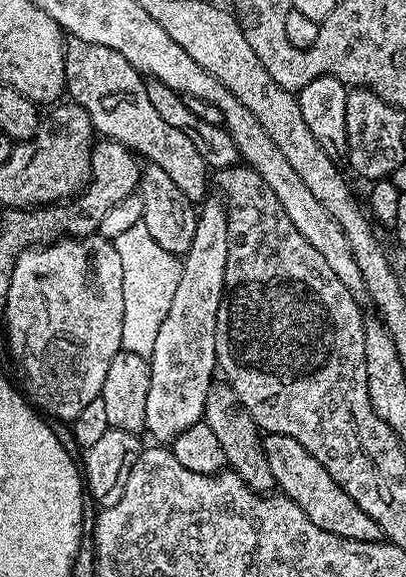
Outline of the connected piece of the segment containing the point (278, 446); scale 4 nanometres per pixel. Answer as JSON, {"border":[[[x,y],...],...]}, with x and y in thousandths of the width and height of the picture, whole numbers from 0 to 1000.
{"border":[[[658,752],[645,761],[643,771],[677,842],[700,860],[722,865],[741,880],[741,887],[751,887],[751,894],[761,894],[761,901],[781,908],[781,915],[820,922],[820,929],[867,932],[882,939],[931,939],[943,932],[929,906],[909,894],[899,894],[889,880],[879,880],[869,860],[860,860],[860,853],[850,853],[842,842],[820,832],[820,825],[800,818],[800,811],[781,794],[751,783],[751,776],[741,776],[741,769],[722,763],[722,756]]]}

